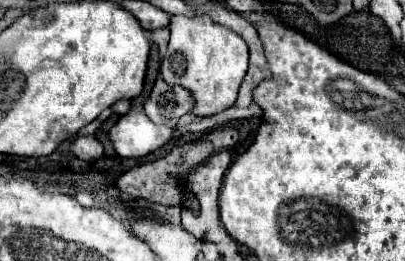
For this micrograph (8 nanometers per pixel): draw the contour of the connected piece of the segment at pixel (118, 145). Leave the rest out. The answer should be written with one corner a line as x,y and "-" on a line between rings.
126,113
110,129
110,139
120,157
138,159
174,139
174,127
156,125
146,113

